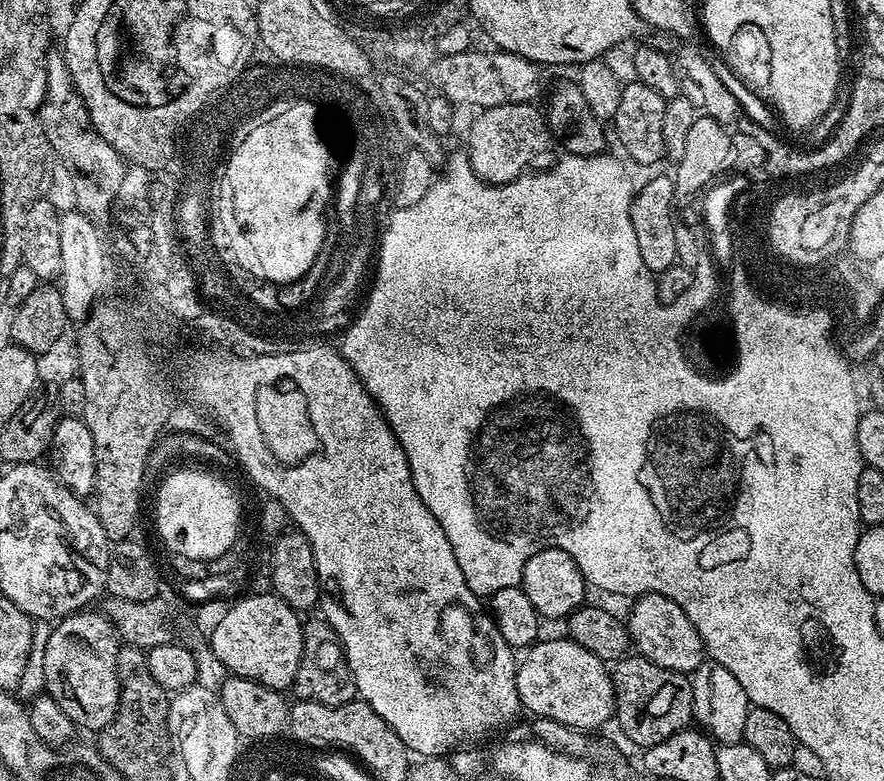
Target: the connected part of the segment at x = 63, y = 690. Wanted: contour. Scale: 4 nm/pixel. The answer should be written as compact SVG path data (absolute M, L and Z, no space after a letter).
M81 610L73 612L71 616L65 616L53 627L50 638L46 642L46 650L44 651L44 669L46 670L46 682L44 683L47 695L54 698L54 702L58 702L58 706L62 706L62 710L66 710L66 718L70 718L75 722L77 729L84 730L89 728L92 734L99 733L100 729L107 728L108 723L114 718L116 707L118 706L118 698L120 697L120 683L118 682L118 674L116 673L116 653L118 651L118 637L116 631L112 629L112 623L104 617L103 611Z

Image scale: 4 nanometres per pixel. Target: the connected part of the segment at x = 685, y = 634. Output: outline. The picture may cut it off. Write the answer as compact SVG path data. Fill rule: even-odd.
M646 592L631 601L632 609L626 615L628 639L631 647L650 662L671 672L691 674L705 663L704 643L694 630L694 622L686 618L682 606L657 592Z

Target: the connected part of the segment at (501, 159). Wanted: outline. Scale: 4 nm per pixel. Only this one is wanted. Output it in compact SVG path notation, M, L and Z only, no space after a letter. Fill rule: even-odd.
M520 103L498 105L483 109L468 132L466 155L477 177L488 184L508 184L516 180L524 171L524 166L550 140L543 117L536 116Z

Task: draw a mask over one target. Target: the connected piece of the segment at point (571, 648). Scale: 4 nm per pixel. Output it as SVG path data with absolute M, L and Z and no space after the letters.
M567 638L561 640L544 640L531 645L523 653L516 670L516 685L518 698L525 709L532 711L533 717L554 718L554 722L562 722L571 728L581 730L596 730L604 723L611 721L614 716L616 699L612 690L612 678L605 661L599 660L590 650L578 646Z

